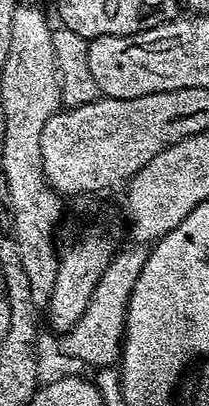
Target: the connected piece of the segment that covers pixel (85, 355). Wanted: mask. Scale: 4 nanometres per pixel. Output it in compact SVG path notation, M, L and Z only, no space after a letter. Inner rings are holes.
M121 248L113 256L106 271L102 271L102 279L98 279L98 287L94 287L94 295L90 295L90 303L86 306L86 311L82 311L82 319L78 319L78 323L74 323L74 327L70 327L70 331L59 338L60 349L66 356L73 357L84 365L96 365L97 370L115 366L120 360L124 347L124 324L128 318L128 300L148 258L148 253L140 250L143 248L132 248L136 249Z

